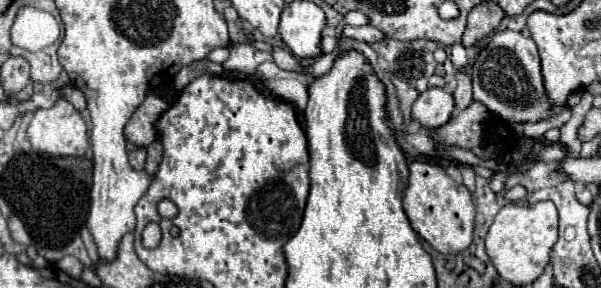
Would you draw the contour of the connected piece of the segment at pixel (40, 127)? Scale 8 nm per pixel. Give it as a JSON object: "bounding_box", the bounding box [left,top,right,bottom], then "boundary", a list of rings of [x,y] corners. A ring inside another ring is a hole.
{"bounding_box":[27,99,89,157],"boundary":[[[57,99],[55,105],[49,109],[37,109],[33,113],[29,127],[27,127],[27,137],[29,137],[35,151],[47,153],[47,155],[81,157],[89,147],[87,125],[85,125],[81,113],[67,99]]]}

